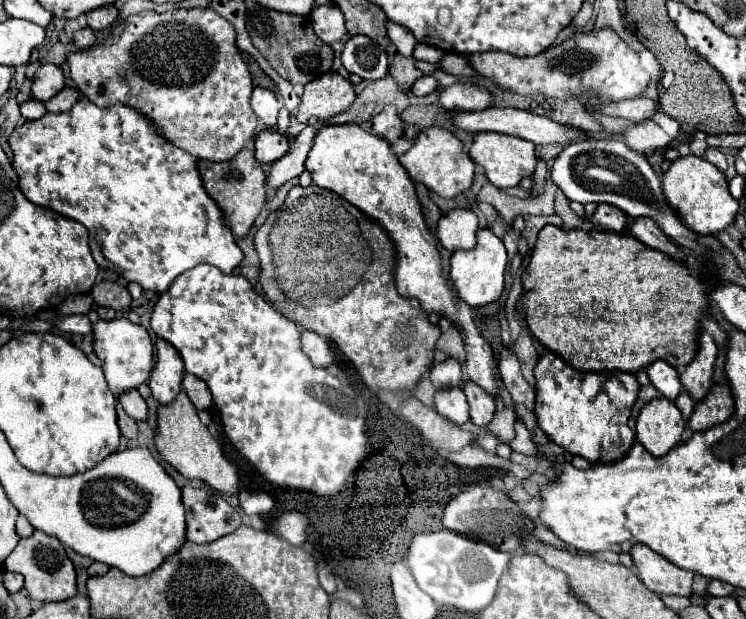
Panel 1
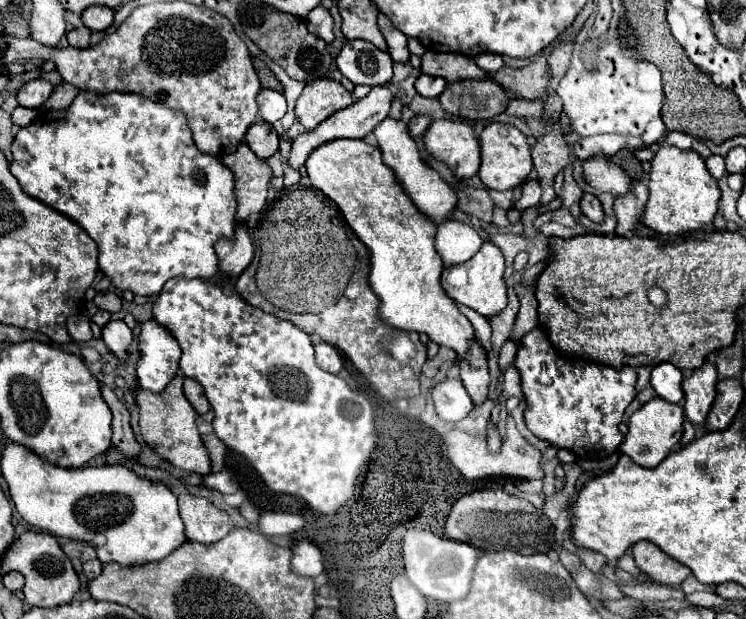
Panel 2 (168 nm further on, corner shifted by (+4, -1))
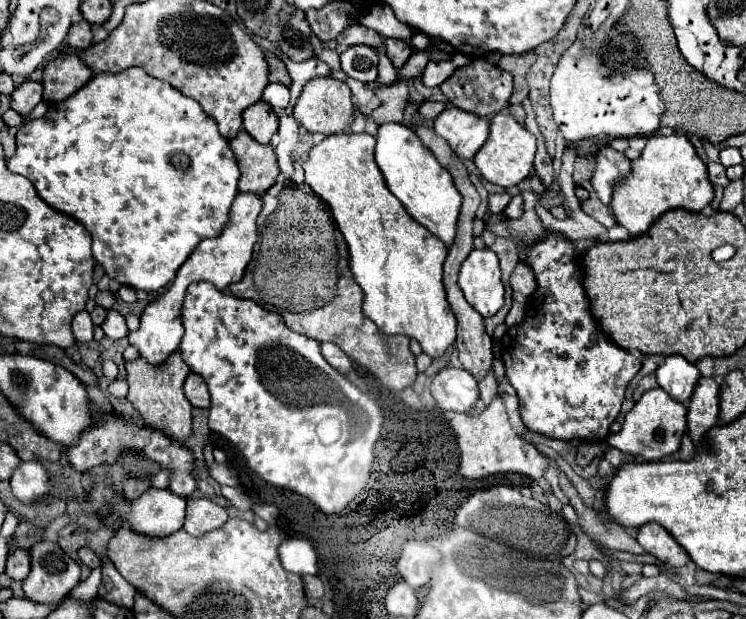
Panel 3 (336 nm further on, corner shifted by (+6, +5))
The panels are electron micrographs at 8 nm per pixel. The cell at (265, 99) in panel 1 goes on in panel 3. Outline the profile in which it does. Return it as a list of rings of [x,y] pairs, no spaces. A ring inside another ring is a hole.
[[[267,84],[261,100],[271,108],[285,108],[289,104],[289,88],[283,84]]]

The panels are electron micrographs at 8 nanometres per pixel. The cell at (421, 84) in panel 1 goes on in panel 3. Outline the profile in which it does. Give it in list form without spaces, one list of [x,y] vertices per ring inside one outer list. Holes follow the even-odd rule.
[[[455,54],[451,60],[441,60],[441,62],[429,62],[427,68],[421,74],[421,80],[427,88],[435,88],[441,82],[445,82],[461,64],[469,64],[469,58],[463,58],[459,54]]]

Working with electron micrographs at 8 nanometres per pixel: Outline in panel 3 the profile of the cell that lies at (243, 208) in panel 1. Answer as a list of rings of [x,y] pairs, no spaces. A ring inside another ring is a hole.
[[[245,130],[239,132],[237,138],[231,140],[229,144],[239,162],[239,170],[241,170],[239,192],[265,194],[279,176],[277,158],[275,158],[273,148],[255,142]]]

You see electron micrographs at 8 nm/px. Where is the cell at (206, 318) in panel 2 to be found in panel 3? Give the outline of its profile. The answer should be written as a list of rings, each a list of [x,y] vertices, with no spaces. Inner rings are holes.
[[[193,282],[185,292],[185,300],[183,300],[183,306],[181,306],[181,318],[183,318],[183,328],[185,328],[185,334],[183,334],[183,340],[181,340],[181,346],[179,346],[179,350],[183,354],[183,360],[209,386],[209,394],[211,394],[209,428],[213,432],[225,436],[227,440],[231,440],[241,450],[241,454],[245,456],[247,466],[255,474],[259,474],[265,482],[269,482],[269,484],[273,484],[277,488],[293,490],[293,492],[305,496],[305,498],[309,498],[325,514],[339,514],[339,512],[347,510],[349,504],[353,504],[367,490],[367,484],[373,484],[375,442],[377,442],[377,438],[381,434],[381,426],[383,426],[383,416],[381,416],[381,410],[379,410],[377,402],[369,394],[365,394],[357,386],[353,386],[347,380],[347,376],[339,374],[335,368],[331,368],[325,362],[325,358],[321,356],[321,350],[319,350],[319,342],[289,330],[285,326],[285,320],[277,312],[269,312],[269,310],[261,308],[259,304],[255,304],[253,300],[235,298],[229,292],[217,290],[209,282]]]

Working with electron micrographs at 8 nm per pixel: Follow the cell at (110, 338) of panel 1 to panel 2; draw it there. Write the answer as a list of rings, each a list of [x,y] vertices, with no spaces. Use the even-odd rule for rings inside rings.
[[[111,320],[109,324],[103,326],[103,340],[107,348],[117,356],[117,358],[127,358],[127,348],[133,340],[133,334],[129,326],[123,320]]]

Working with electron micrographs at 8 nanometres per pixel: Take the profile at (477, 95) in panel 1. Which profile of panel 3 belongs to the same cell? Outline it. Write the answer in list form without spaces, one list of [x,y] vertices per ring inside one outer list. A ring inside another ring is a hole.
[[[477,58],[471,64],[457,68],[453,72],[453,76],[441,84],[441,92],[447,96],[447,100],[453,106],[457,106],[465,112],[471,112],[477,116],[493,116],[509,104],[509,98],[513,92],[513,78],[509,72],[497,68],[495,64],[489,64],[481,58]]]

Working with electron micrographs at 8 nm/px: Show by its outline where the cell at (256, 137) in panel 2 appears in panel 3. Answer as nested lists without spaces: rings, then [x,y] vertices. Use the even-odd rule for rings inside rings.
[[[257,102],[243,112],[243,126],[257,142],[271,144],[271,138],[279,128],[279,120],[265,102]]]

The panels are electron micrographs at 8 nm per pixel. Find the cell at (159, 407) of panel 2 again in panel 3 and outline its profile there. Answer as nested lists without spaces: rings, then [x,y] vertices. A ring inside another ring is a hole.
[[[175,350],[165,364],[151,366],[143,358],[137,358],[135,362],[127,362],[127,374],[129,374],[129,394],[127,400],[133,404],[133,408],[141,414],[147,428],[157,428],[163,434],[167,434],[175,442],[187,442],[187,438],[193,434],[193,422],[191,422],[191,402],[183,394],[183,382],[187,374],[191,372],[189,366],[183,362],[181,352]]]

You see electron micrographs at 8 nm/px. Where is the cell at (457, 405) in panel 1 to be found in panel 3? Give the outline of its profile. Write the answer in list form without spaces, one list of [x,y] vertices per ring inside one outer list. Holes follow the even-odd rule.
[[[443,368],[431,382],[431,394],[439,408],[469,412],[479,400],[475,378],[463,368]]]

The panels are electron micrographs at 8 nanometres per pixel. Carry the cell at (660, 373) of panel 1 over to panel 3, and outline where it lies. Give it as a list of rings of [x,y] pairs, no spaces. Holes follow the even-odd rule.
[[[677,354],[667,356],[655,374],[659,386],[677,402],[687,402],[691,398],[693,388],[701,376],[691,362]]]

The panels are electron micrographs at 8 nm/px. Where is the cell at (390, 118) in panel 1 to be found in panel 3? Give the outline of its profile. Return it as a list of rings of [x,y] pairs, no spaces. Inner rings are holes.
[[[389,122],[379,126],[375,160],[385,176],[387,188],[401,200],[407,212],[419,224],[423,224],[431,234],[441,238],[445,246],[451,246],[455,238],[459,208],[461,208],[461,194],[453,186],[449,172],[433,156],[433,152],[425,150],[423,142],[417,138],[417,134],[411,128],[399,122]]]

